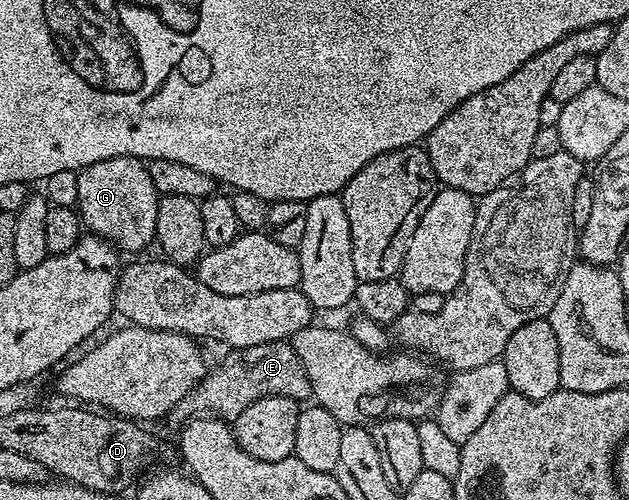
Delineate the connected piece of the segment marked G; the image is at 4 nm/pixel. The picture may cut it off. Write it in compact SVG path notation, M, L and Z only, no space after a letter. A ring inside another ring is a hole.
M115 156L111 160L99 160L80 171L77 179L79 180L79 200L75 209L88 233L96 234L97 237L112 242L114 247L121 252L141 250L148 242L150 245L156 239L155 216L159 195L155 184L151 184L149 167L142 159Z

